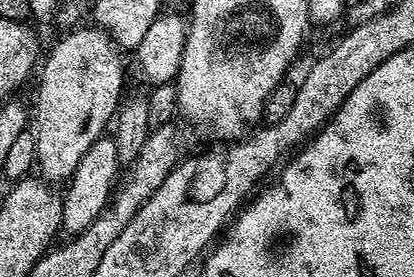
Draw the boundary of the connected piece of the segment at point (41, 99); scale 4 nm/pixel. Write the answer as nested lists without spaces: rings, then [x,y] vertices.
[[[81,28],[66,32],[69,34],[50,53],[48,50],[36,78],[36,168],[39,173],[41,169],[40,176],[50,183],[68,182],[83,155],[87,155],[91,143],[106,132],[105,124],[114,120],[123,97],[121,88],[125,85],[125,69],[121,66],[122,50],[104,29]]]

